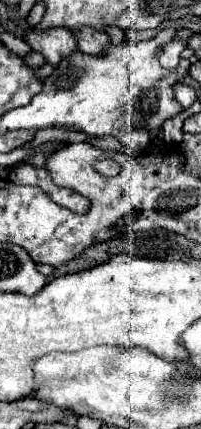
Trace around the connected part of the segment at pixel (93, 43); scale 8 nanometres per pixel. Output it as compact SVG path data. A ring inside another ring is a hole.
M83 27L79 31L73 31L75 39L77 39L77 47L83 53L91 53L91 55L99 55L107 45L109 45L109 37L107 33L101 33L99 29L91 29L91 27Z

